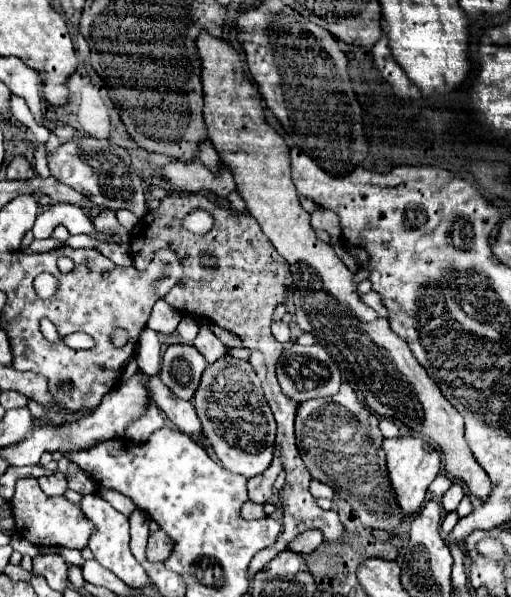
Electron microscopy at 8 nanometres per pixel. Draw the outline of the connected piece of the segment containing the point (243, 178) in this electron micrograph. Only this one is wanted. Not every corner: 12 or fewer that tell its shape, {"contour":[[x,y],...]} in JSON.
{"contour":[[201,30],[203,118],[289,262],[295,318],[367,408],[485,500],[463,416],[309,224],[239,52]]}

